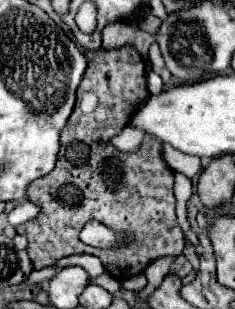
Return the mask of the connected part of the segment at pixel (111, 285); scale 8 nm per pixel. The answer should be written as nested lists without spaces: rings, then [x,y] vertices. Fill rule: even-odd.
[[[103,273],[101,277],[95,277],[95,279],[91,279],[91,283],[97,283],[97,285],[101,285],[103,289],[107,289],[109,293],[117,293],[119,289],[121,289],[121,283],[115,279],[115,277],[111,277],[109,273]]]

